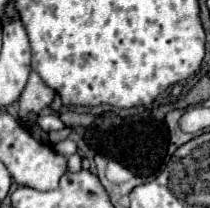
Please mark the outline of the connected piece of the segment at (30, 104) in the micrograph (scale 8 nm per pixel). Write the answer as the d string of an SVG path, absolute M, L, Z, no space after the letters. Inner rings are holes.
M30 73L28 85L24 87L24 97L20 97L20 119L30 127L28 113L40 113L46 109L54 99L54 91L42 83L42 79L36 73Z

